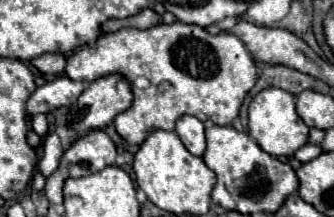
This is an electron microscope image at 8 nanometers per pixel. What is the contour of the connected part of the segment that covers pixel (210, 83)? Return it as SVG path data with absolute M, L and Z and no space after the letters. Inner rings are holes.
M165 24L140 30L123 28L109 32L95 46L83 46L67 60L65 74L73 80L93 82L107 74L125 74L133 84L135 102L116 116L117 132L129 144L141 144L153 130L175 130L179 116L191 114L201 122L211 120L229 126L243 104L243 98L257 82L257 66L245 44L233 34L209 34L193 24Z

